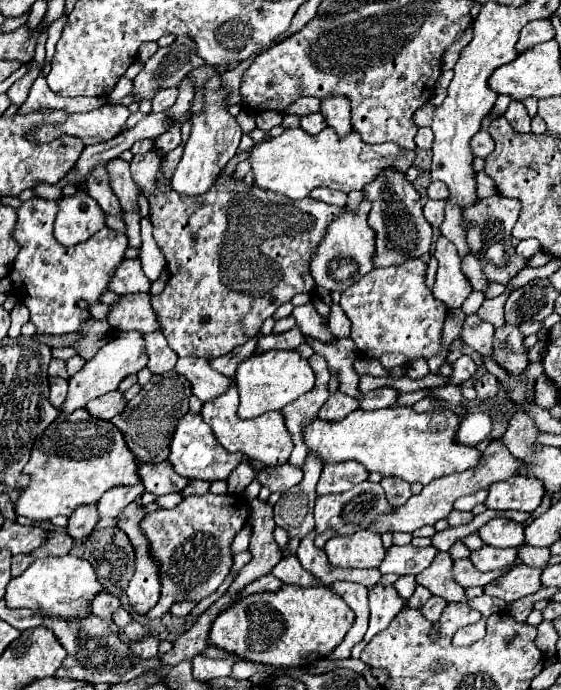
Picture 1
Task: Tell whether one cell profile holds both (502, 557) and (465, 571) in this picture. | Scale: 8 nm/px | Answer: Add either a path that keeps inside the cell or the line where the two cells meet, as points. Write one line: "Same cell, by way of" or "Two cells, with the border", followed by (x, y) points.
Two cells, with the border (469, 558), (471, 559), (473, 566), (475, 566), (475, 568), (477, 568), (477, 570), (480, 570), (481, 572), (508, 570)

